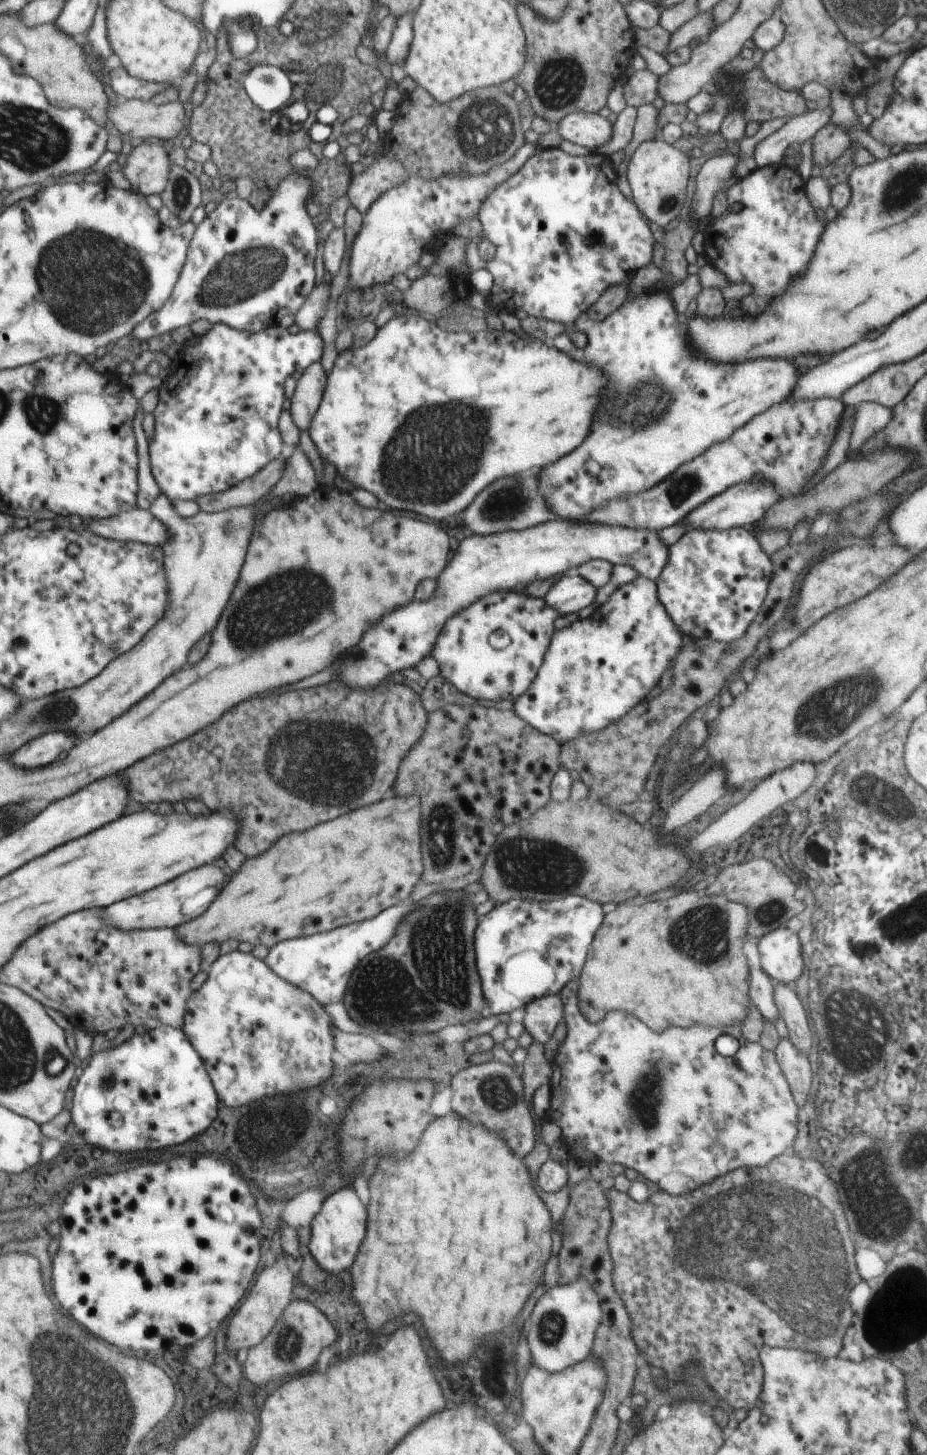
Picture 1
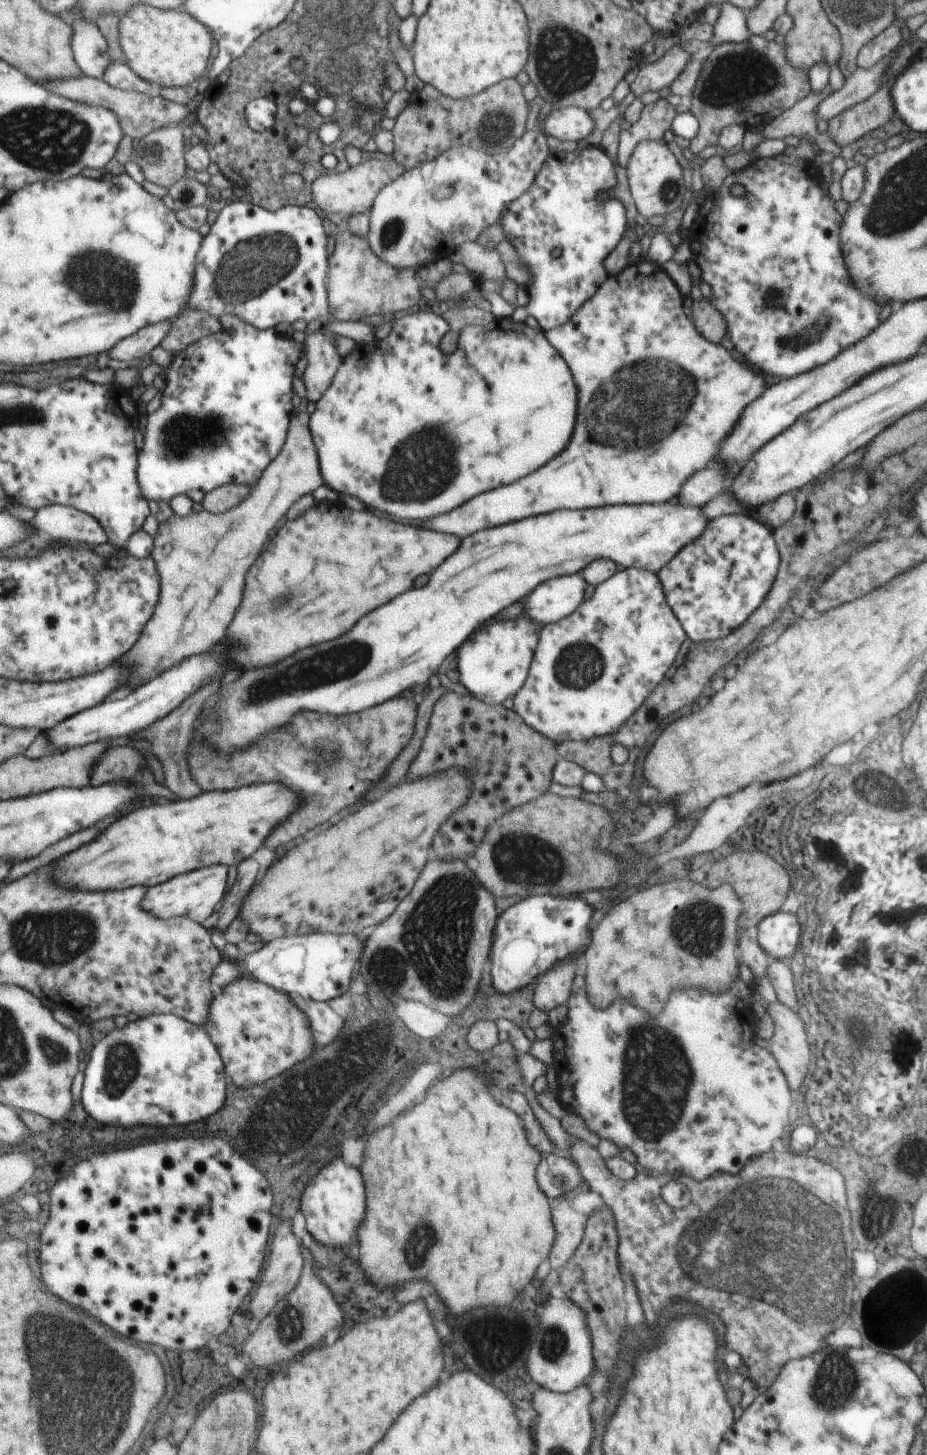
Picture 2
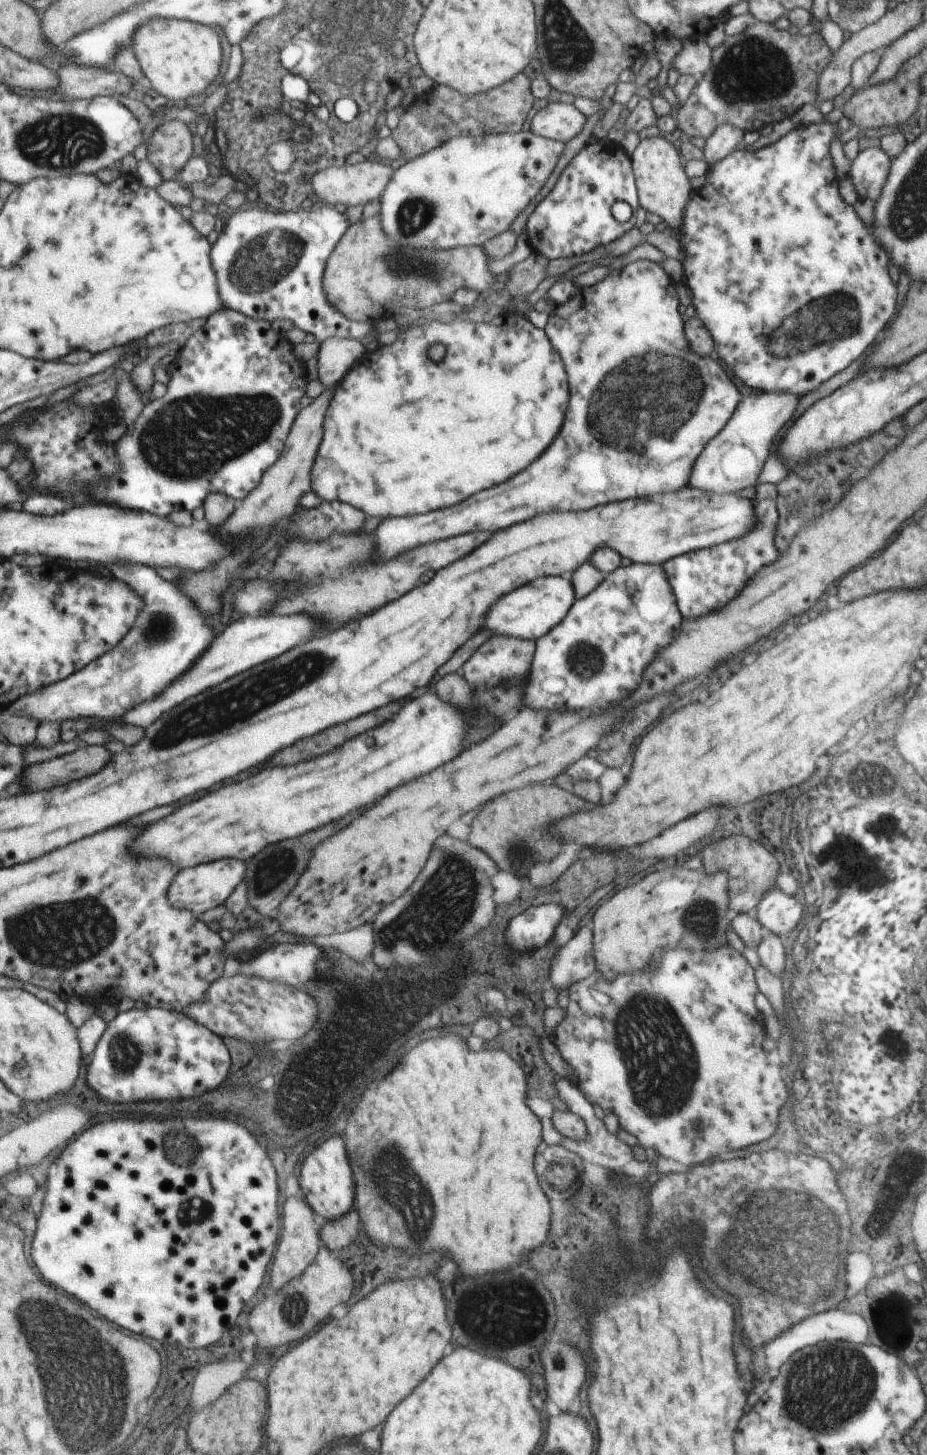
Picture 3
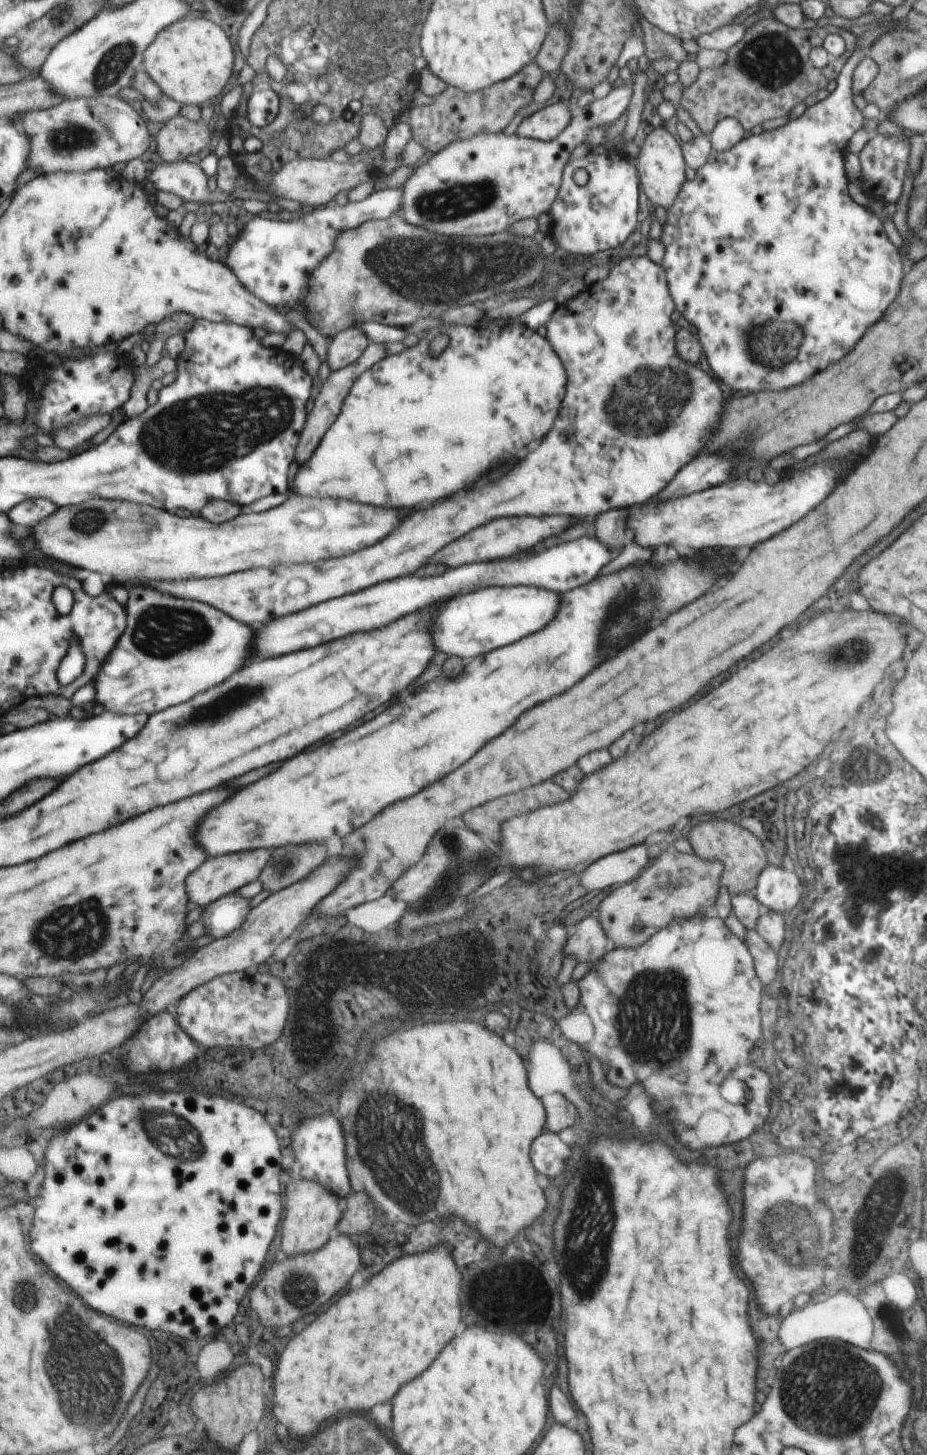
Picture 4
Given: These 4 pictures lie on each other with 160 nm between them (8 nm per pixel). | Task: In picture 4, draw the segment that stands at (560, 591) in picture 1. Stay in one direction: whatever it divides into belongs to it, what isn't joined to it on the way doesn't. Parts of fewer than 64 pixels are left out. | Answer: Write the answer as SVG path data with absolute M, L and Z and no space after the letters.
M508 586L484 588L474 594L452 598L438 610L434 620L434 640L440 652L456 654L460 658L474 658L488 654L494 648L512 644L528 634L542 630L560 608L560 594L536 586Z

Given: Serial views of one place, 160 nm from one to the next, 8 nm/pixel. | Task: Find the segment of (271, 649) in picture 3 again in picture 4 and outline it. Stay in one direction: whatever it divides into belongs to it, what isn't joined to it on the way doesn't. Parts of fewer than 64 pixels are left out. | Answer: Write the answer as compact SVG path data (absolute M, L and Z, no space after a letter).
M582 538L572 544L560 544L548 550L542 550L538 554L528 554L528 558L516 558L510 562L484 562L484 564L472 564L472 566L462 566L456 568L444 576L438 578L418 578L418 576L408 576L408 578L398 578L392 582L382 582L378 586L372 586L368 590L362 590L358 594L348 594L342 598L328 600L324 604L312 606L308 610L282 616L276 622L270 622L268 626L258 628L258 642L256 654L252 660L266 660L266 658L276 658L294 650L302 648L312 648L322 642L336 640L338 636L348 636L354 632L366 632L370 628L380 628L390 624L390 620L406 616L422 606L430 606L432 602L438 602L442 598L450 598L452 594L458 594L462 590L472 590L472 588L484 588L484 586L542 586L546 590L556 590L556 592L566 592L572 588L578 588L586 584L588 580L594 580L596 572L600 572L600 566L608 562L610 552L602 548L594 538Z

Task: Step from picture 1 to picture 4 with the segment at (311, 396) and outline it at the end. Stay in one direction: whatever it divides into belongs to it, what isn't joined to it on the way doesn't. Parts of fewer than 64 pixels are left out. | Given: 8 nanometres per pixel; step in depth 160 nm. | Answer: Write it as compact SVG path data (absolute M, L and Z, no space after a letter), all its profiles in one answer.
M358 327L335 334L329 339L327 348L327 363L331 372L356 362L369 344L369 338Z

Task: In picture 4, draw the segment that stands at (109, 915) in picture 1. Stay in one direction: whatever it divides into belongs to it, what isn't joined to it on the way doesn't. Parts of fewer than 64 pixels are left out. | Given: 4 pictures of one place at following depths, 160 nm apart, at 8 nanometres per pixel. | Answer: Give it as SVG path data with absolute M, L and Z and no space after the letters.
M252 850L252 852L238 852L238 854L208 858L206 866L198 866L198 870L194 870L185 888L188 891L190 902L204 908L215 900L234 893L249 882L257 880L262 868L268 864L268 860L270 860L268 850Z

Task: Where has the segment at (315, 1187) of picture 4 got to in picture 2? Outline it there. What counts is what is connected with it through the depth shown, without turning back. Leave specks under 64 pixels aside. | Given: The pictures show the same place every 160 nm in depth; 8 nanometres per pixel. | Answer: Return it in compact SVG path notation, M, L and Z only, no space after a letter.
M284 1220L281 1225L275 1230L270 1242L270 1256L266 1261L265 1272L262 1273L261 1281L258 1282L257 1289L254 1290L254 1296L248 1304L251 1319L262 1322L265 1316L270 1314L270 1311L277 1305L280 1299L283 1299L289 1292L294 1290L301 1277L301 1272L305 1263L303 1259L304 1250L299 1240L292 1234L292 1222Z

